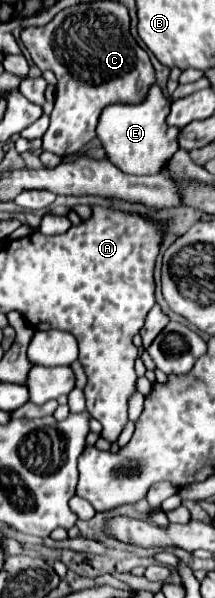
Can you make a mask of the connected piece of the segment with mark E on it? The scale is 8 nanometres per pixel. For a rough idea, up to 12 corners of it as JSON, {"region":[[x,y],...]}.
{"region":[[169,98],[109,104],[97,124],[125,174],[159,174],[179,148]]}

